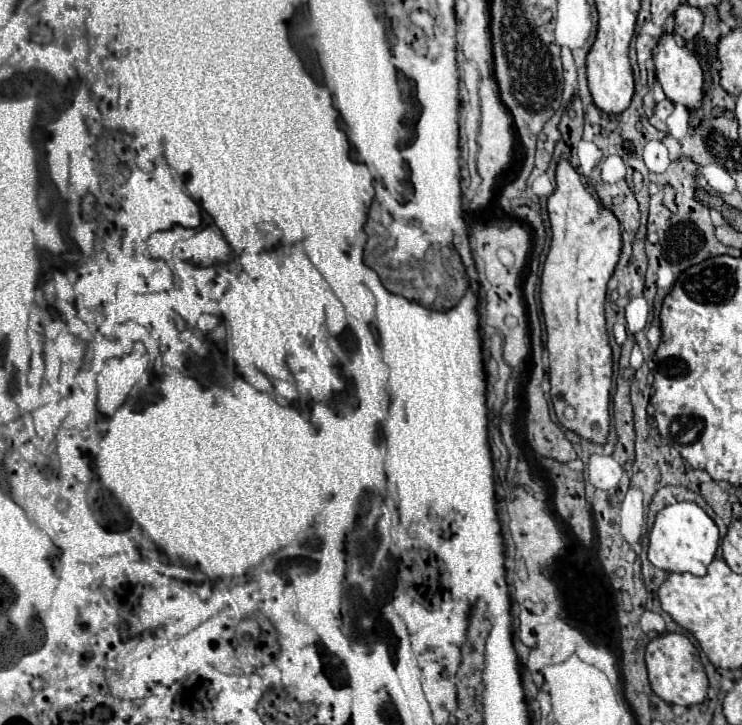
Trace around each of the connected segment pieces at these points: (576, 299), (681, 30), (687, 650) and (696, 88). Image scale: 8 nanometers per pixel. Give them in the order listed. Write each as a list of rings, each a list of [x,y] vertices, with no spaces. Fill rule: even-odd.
[[[561,159],[557,165],[557,189],[547,201],[553,241],[551,249],[543,267],[541,277],[541,309],[547,327],[547,351],[549,351],[549,381],[551,381],[551,401],[557,413],[557,419],[563,427],[577,433],[581,439],[605,445],[609,435],[609,389],[613,377],[613,363],[611,363],[611,347],[607,339],[605,327],[605,289],[607,281],[613,275],[613,269],[619,261],[621,253],[621,229],[619,221],[613,213],[605,211],[601,203],[593,197],[589,185],[583,185],[583,179],[577,171],[569,165],[569,161]],[[567,407],[575,411],[571,419],[565,417]]]
[[[681,5],[675,11],[675,33],[679,34],[685,41],[693,39],[703,27],[703,13],[697,7]]]
[[[663,633],[647,645],[645,663],[653,691],[669,705],[695,705],[707,697],[707,675],[699,669],[699,653],[695,645],[681,633]]]
[[[661,35],[655,49],[655,73],[669,101],[699,109],[703,105],[703,69],[697,57],[679,47],[673,35]]]

